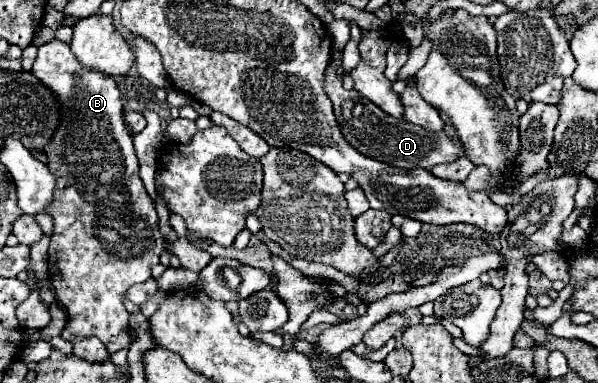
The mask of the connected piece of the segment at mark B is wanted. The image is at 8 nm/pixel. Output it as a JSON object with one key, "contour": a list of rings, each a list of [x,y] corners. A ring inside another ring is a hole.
{"contour":[[[52,40],[38,48],[32,74],[56,96],[56,100],[60,102],[60,114],[74,114],[60,116],[58,130],[44,146],[48,168],[56,178],[56,200],[52,200],[52,208],[48,208],[48,214],[54,220],[54,232],[48,246],[48,266],[50,278],[54,280],[52,286],[56,292],[56,302],[60,302],[68,312],[68,324],[60,336],[64,340],[96,336],[102,340],[106,350],[114,354],[130,344],[130,312],[124,308],[122,298],[132,284],[152,278],[150,270],[160,262],[160,254],[164,252],[164,240],[158,230],[154,202],[146,194],[144,184],[138,176],[138,158],[134,154],[132,136],[128,134],[122,118],[122,96],[112,76],[84,68],[84,64],[80,64],[76,56],[72,56],[70,46],[58,40]]]}

